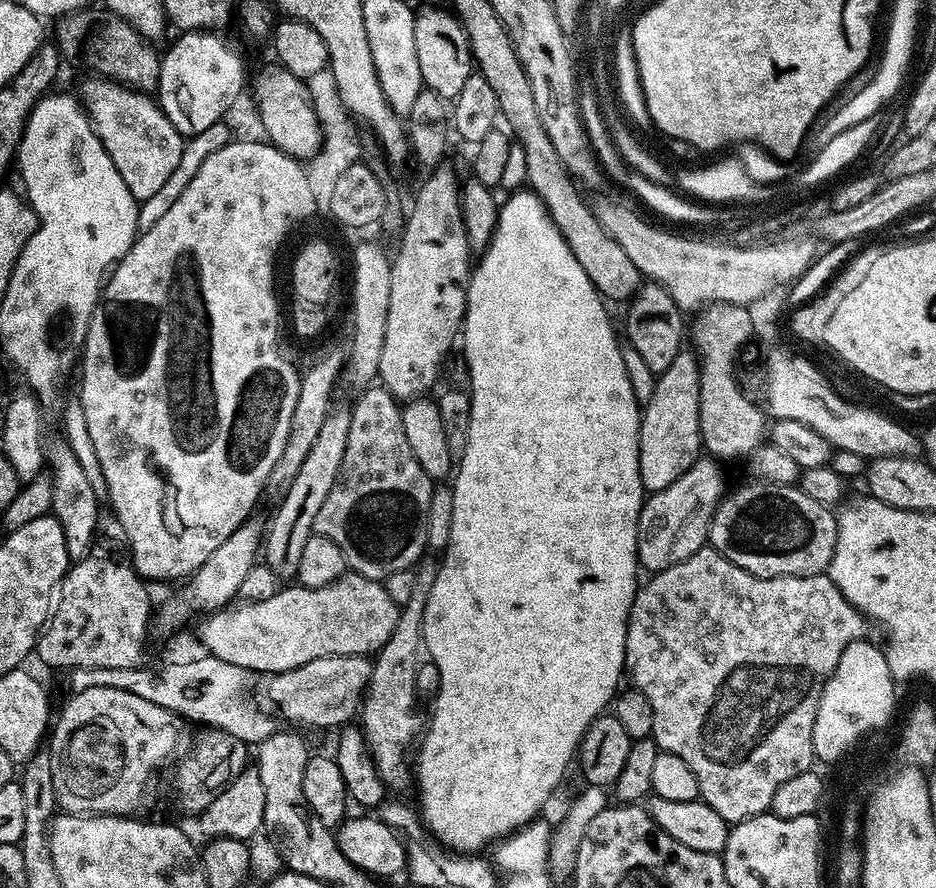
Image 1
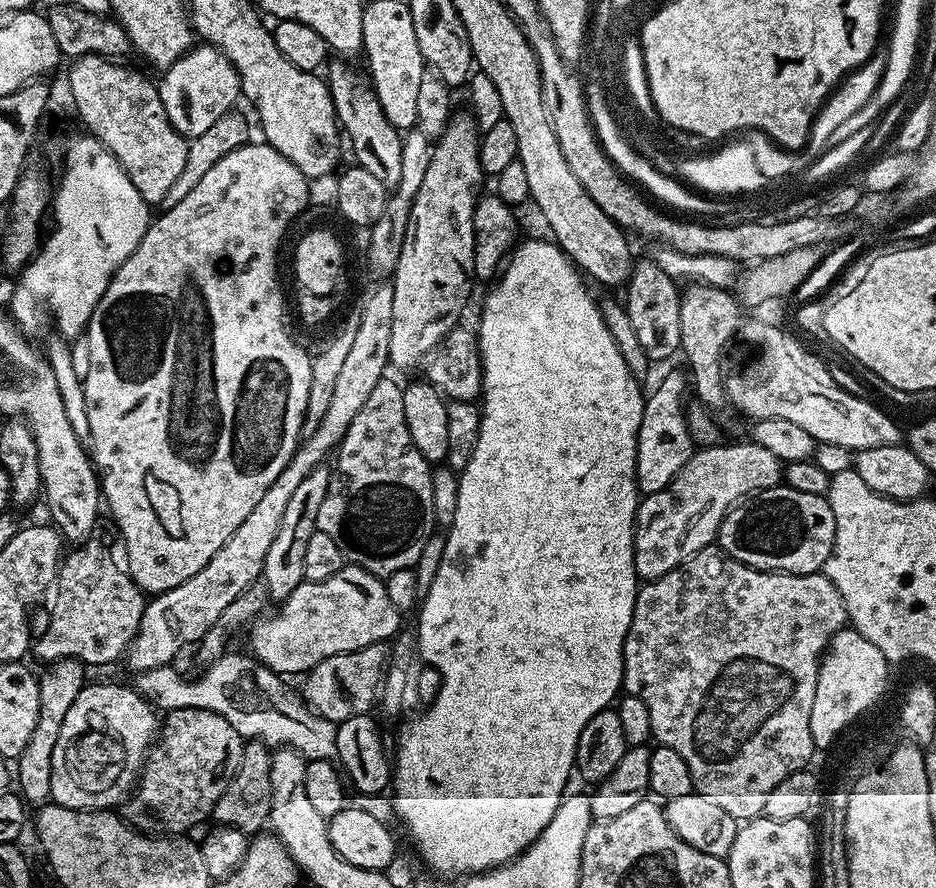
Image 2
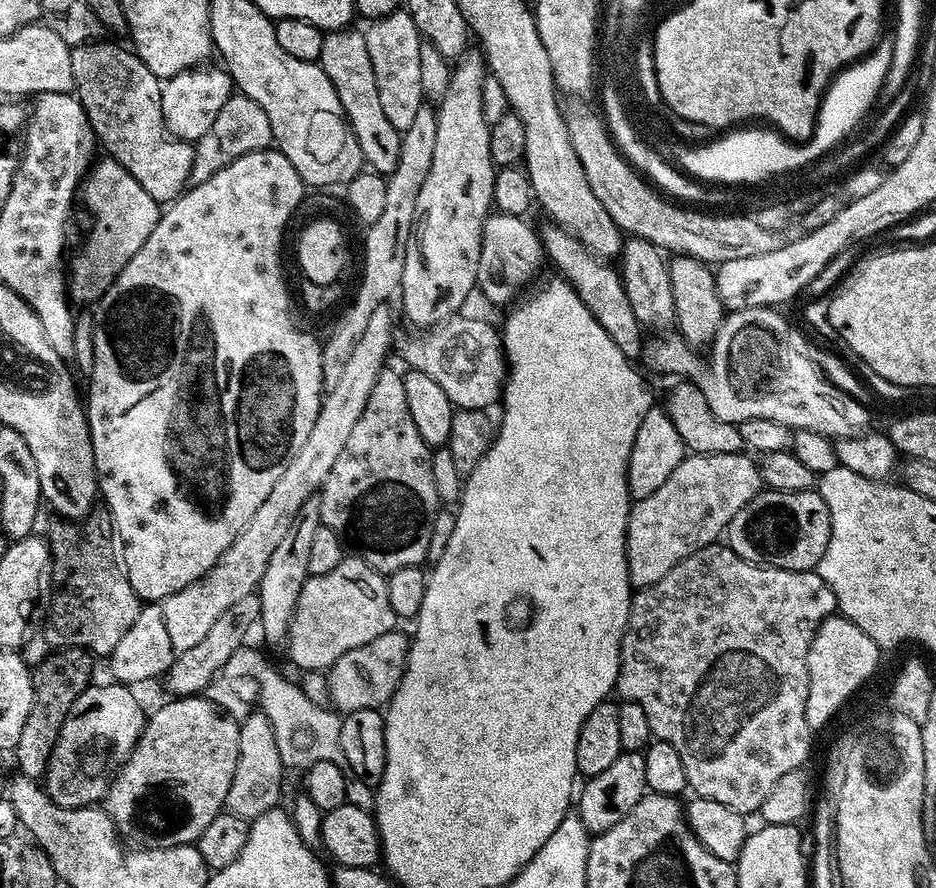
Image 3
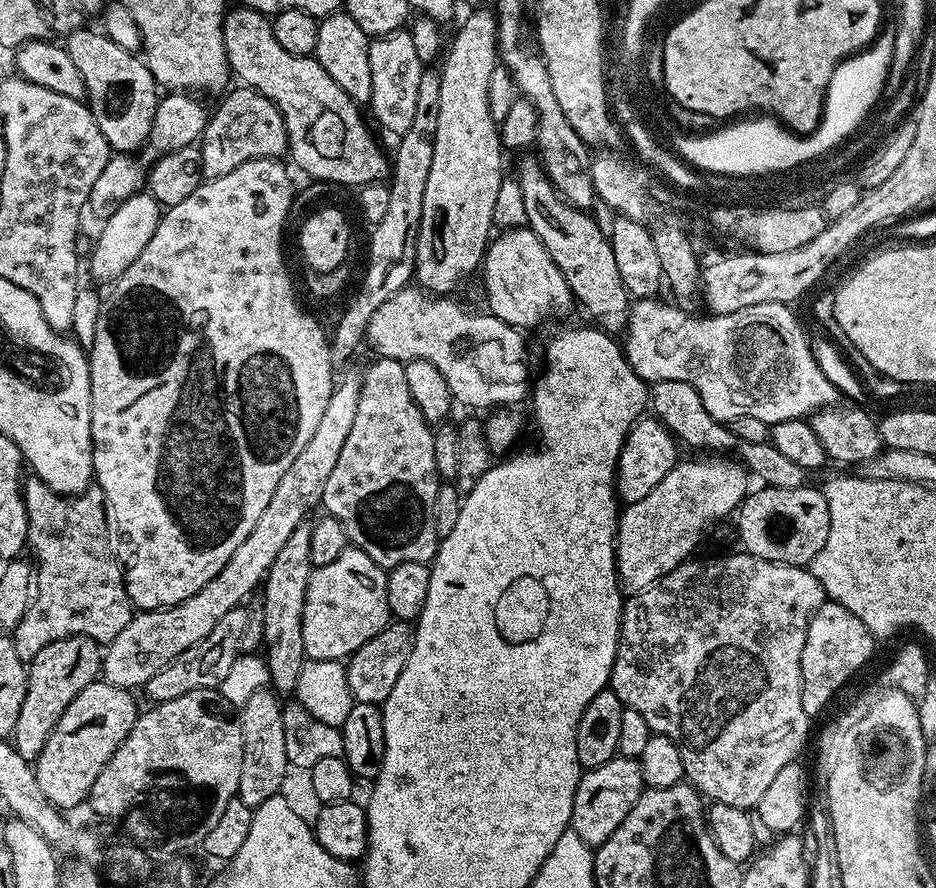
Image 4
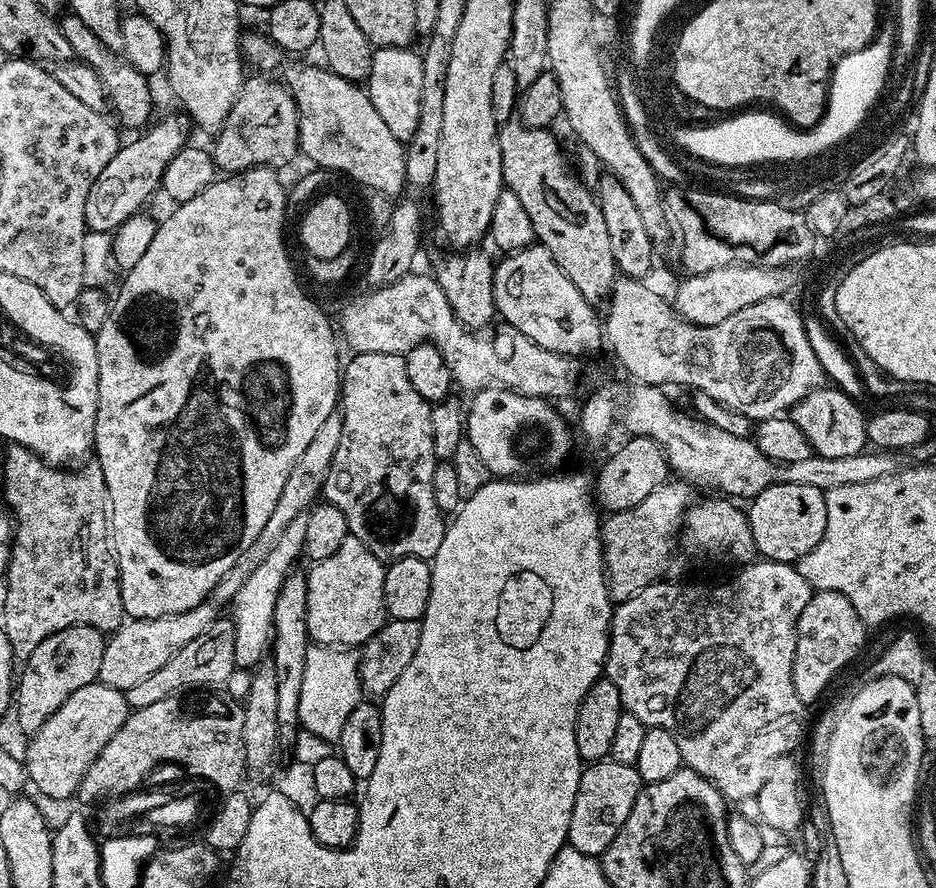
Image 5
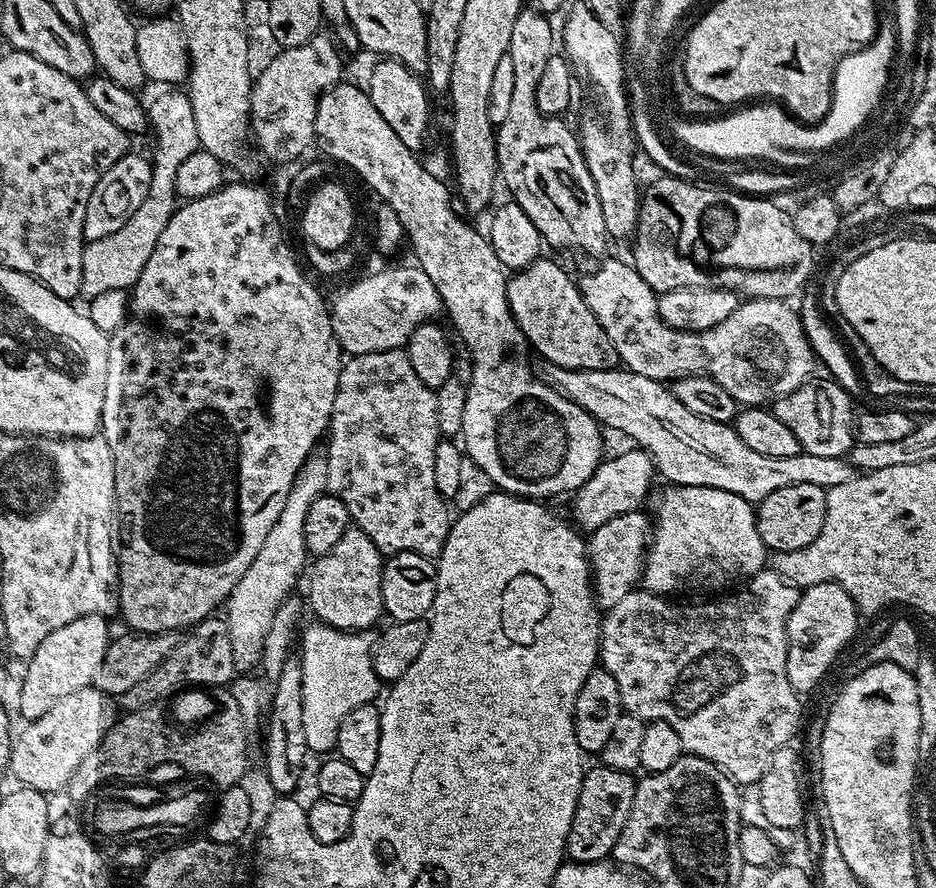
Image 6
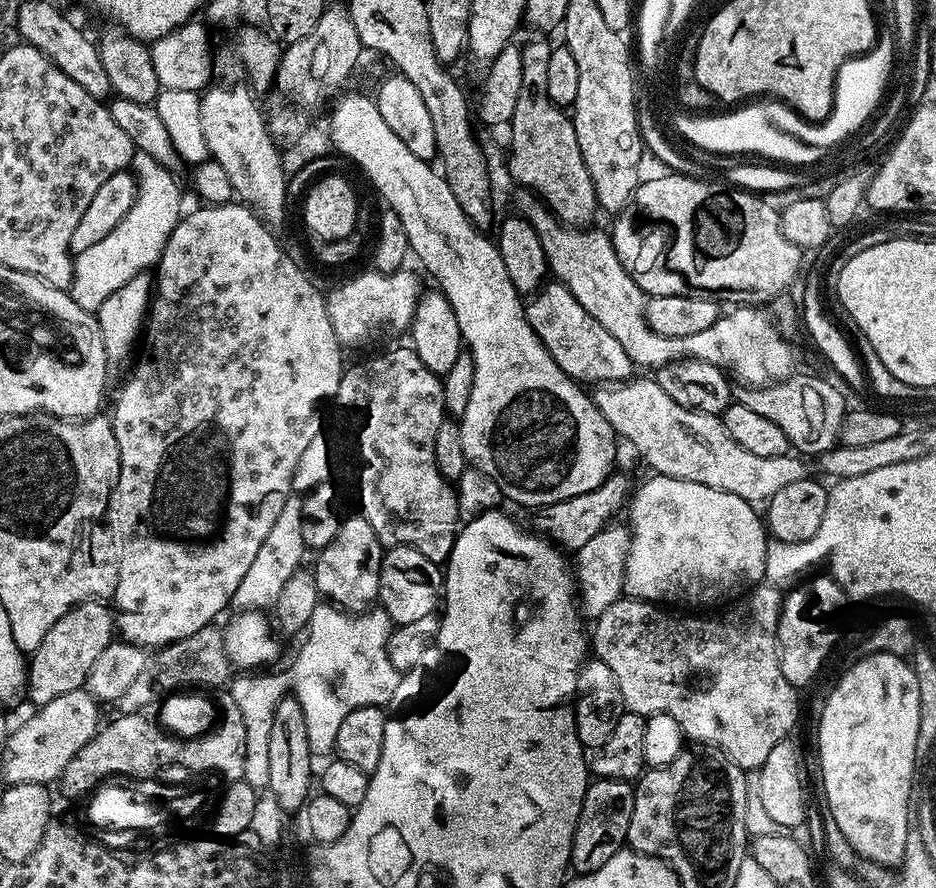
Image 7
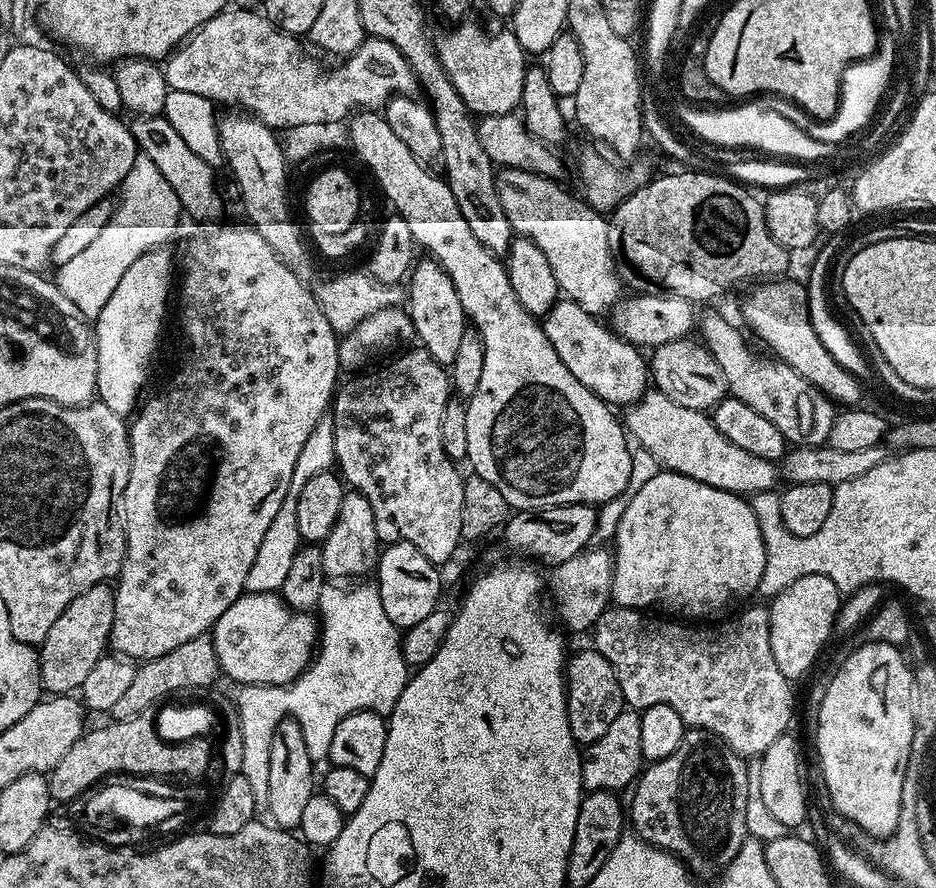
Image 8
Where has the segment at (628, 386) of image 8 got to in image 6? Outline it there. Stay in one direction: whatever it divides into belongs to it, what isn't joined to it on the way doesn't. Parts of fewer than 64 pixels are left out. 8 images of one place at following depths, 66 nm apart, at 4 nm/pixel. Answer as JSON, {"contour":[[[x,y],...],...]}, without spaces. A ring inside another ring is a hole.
{"contour":[[[541,258],[530,266],[513,271],[507,277],[506,298],[520,328],[520,335],[525,341],[532,343],[532,348],[541,356],[541,361],[556,364],[560,368],[573,368],[574,370],[606,370],[615,368],[620,364],[620,356],[614,350],[606,330],[598,326],[598,318],[586,306],[584,296],[580,293],[579,283],[571,280],[552,260]]]}

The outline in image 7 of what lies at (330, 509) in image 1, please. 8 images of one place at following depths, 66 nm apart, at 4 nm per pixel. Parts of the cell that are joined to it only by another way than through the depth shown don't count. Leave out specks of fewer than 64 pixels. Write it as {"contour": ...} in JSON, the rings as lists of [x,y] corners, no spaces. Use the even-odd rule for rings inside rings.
{"contour":[[[410,346],[392,348],[389,352],[382,353],[381,356],[372,356],[369,360],[358,361],[357,364],[349,363],[340,375],[338,390],[334,397],[335,404],[336,417],[332,420],[332,432],[330,431],[330,448],[334,453],[334,468],[337,473],[341,472],[344,475],[345,482],[352,487],[352,492],[356,495],[357,502],[360,503],[359,515],[364,516],[366,522],[370,522],[370,527],[374,530],[374,534],[378,534],[380,543],[384,545],[385,549],[394,546],[410,546],[414,550],[426,554],[426,558],[430,558],[430,562],[443,565],[456,541],[458,525],[461,523],[462,517],[456,501],[455,487],[438,472],[438,466],[434,462],[434,434],[438,434],[438,426],[442,426],[442,422],[446,419],[441,377],[426,370],[422,360]]]}

